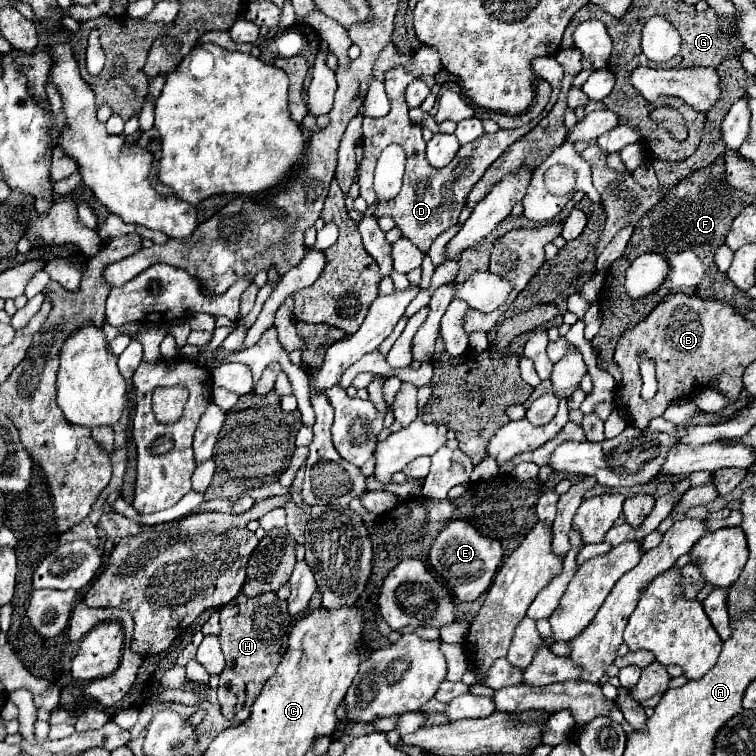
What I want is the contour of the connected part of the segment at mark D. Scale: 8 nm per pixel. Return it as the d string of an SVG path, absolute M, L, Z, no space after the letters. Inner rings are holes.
M421 46L419 52L413 54L415 62L409 66L399 66L393 68L385 74L385 92L391 102L391 112L383 118L363 118L363 150L365 156L359 164L359 186L361 186L361 196L367 200L367 206L373 208L373 218L381 216L391 216L395 220L395 226L403 232L407 240L411 240L421 252L427 252L433 240L445 232L447 228L457 224L457 218L465 206L469 190L477 184L477 180L485 174L485 170L521 136L525 136L531 128L539 124L539 118L531 120L529 124L515 128L515 130L497 130L495 134L481 134L477 140L465 144L459 148L457 156L441 170L433 168L427 158L425 158L425 140L421 138L421 128L411 124L407 112L407 102L405 102L405 88L411 84L421 74L437 74L441 70L439 64L439 54L429 48ZM389 144L399 144L407 152L407 172L403 178L403 188L401 192L390 201L377 202L375 192L373 192L373 168L377 163L379 154L389 146Z

